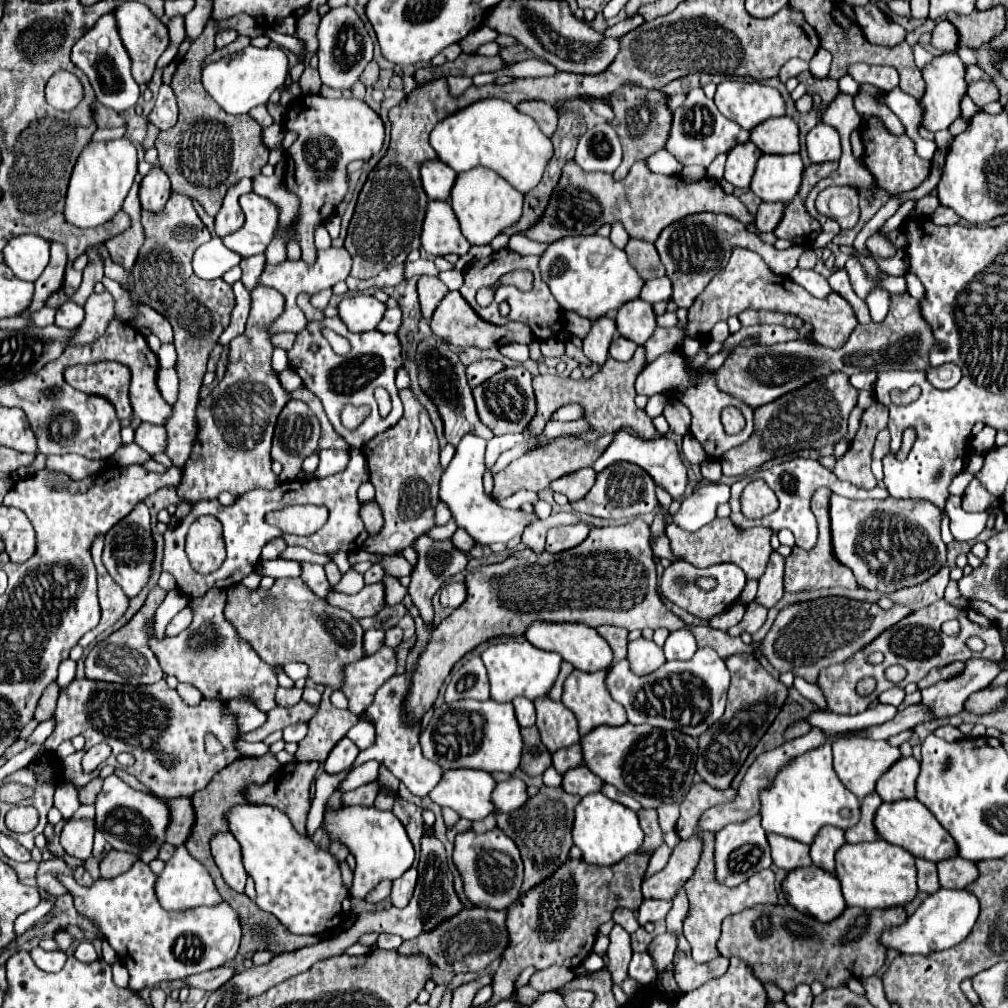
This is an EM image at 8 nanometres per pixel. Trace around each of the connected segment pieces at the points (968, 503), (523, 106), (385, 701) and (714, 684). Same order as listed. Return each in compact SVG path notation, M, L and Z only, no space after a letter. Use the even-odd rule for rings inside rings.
M972 480L962 496L962 508L968 512L984 512L990 502L994 502L994 496L978 480Z
M528 100L528 102L520 102L516 108L518 108L522 114L532 116L532 118L536 120L536 124L540 126L540 130L542 130L546 136L554 134L554 126L558 124L558 118L556 118L558 112L556 112L550 104L540 102L540 100Z
M416 616L416 644L412 648L412 654L408 654L408 662L406 662L406 672L402 676L392 676L384 686L380 686L380 690L374 694L374 702L366 708L366 714L362 716L362 720L370 722L376 728L376 740L370 748L362 750L354 762L354 766L360 766L362 762L368 760L378 760L380 764L384 764L400 782L404 782L408 786L408 790L416 796L426 796L442 778L442 768L434 762L430 762L428 758L424 758L420 744L418 744L418 726L406 726L406 722L402 722L402 710L398 710L398 706L402 706L402 690L406 690L406 676L410 676L410 670L414 668L414 662L418 660L418 654L422 654L422 650L426 648L426 642L430 638L430 630L426 630L424 622Z
M706 646L698 648L692 660L670 660L648 676L636 676L630 672L624 660L616 662L608 674L606 684L612 692L612 698L624 706L628 722L684 730L684 734L698 738L724 714L730 672L724 660Z

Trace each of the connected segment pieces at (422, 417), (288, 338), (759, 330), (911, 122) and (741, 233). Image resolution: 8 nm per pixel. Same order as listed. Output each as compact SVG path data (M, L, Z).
M408 388L400 390L400 400L404 404L402 420L390 430L372 438L362 448L370 468L370 482L376 488L376 502L384 514L382 532L376 536L368 536L368 540L364 542L366 548L362 550L388 556L412 546L416 538L420 538L434 526L438 482L442 476L442 466L438 460L440 446L426 410L418 404Z
M286 332L286 334L274 334L274 336L272 336L272 346L274 346L274 348L290 350L292 344L294 344L294 334L290 334L290 332Z
M804 324L800 330L792 328L782 328L782 326L752 326L752 328L742 328L738 334L732 334L728 342L724 344L724 350L738 346L744 338L748 336L758 336L764 344L778 344L778 342L790 342L790 340L802 340L812 334L812 326Z
M894 88L892 92L884 92L882 96L878 96L882 104L886 104L894 114L898 116L908 116L908 120L902 120L906 126L906 134L914 140L918 136L918 118L922 118L922 108L918 106L916 98L910 98L906 92L902 92L900 88Z
M714 212L690 214L682 220L672 222L670 226L666 226L658 236L656 250L666 268L666 276L672 282L672 296L670 296L672 302L680 308L690 308L692 302L696 300L696 296L714 278L714 274L720 272L728 264L728 258L736 246L757 252L766 262L766 266L770 270L774 270L774 274L782 274L782 276L788 276L790 270L796 268L800 254L808 250L802 246L778 250L770 244L764 244L754 232L748 232L742 224L736 222L736 218L726 216L726 214L714 214Z

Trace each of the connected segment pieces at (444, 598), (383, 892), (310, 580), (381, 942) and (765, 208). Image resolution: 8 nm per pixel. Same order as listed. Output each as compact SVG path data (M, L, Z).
M448 582L440 590L440 604L442 606L460 606L466 600L466 590L458 582Z
M390 880L380 882L372 892L368 892L366 900L372 902L372 904L378 904L378 902L382 902L384 898L390 898L390 890L392 890L392 882L390 882Z
M300 562L300 578L314 590L314 594L318 594L320 598L326 598L326 594L332 590L328 580L326 580L326 574L324 574L324 568L320 564L312 564L312 562Z
M381 933L377 939L377 945L379 949L393 950L397 949L403 942L400 936L393 934Z
M762 202L756 214L758 232L772 232L782 220L782 212L784 212L782 202Z

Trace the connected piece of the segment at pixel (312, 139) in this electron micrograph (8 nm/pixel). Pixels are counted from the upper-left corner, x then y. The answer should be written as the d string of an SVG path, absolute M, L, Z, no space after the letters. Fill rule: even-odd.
M302 94L294 98L284 114L284 128L298 132L296 142L286 152L286 186L300 198L300 214L290 226L290 238L298 234L302 260L314 262L314 228L334 214L348 190L346 166L352 160L370 160L384 142L384 124L380 116L362 100L328 100L320 94Z

